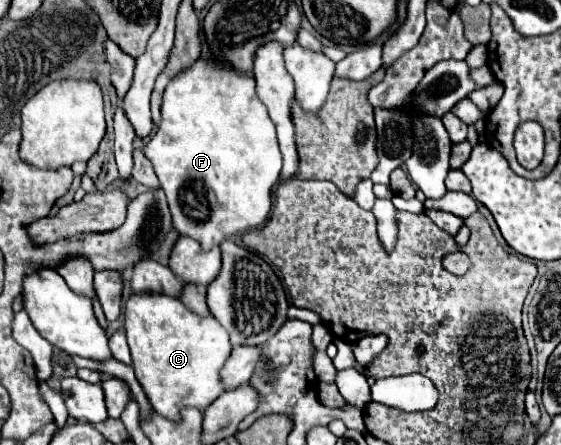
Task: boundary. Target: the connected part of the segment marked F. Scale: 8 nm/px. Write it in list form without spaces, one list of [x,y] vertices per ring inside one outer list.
[[[198,58],[168,82],[162,100],[162,120],[152,140],[144,146],[144,154],[152,162],[168,198],[172,222],[178,234],[198,240],[202,248],[208,250],[230,236],[260,228],[272,210],[272,190],[280,182],[282,154],[278,148],[276,128],[266,106],[256,96],[254,76]]]

